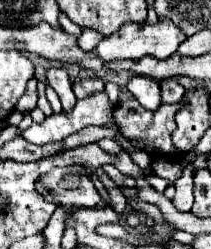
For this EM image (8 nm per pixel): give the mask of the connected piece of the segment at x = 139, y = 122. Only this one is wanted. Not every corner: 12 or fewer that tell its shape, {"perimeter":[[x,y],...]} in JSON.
{"perimeter":[[136,98],[116,106],[124,138],[144,140],[146,150],[174,154],[180,104],[144,110]]}

